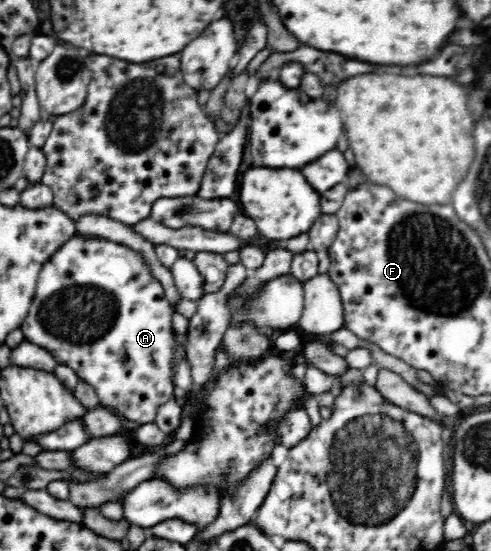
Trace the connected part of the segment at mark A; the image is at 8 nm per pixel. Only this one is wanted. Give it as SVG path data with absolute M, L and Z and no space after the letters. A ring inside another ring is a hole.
M76 232L55 251L53 256L50 256L50 259L41 269L32 304L26 320L21 326L21 332L24 340L50 351L58 365L66 365L72 368L80 378L80 381L92 386L101 406L112 408L132 422L144 424L146 422L154 422L158 408L170 399L175 399L173 396L175 385L172 377L172 374L174 374L173 368L176 367L175 352L177 346L172 325L174 312L176 311L173 306L165 298L162 284L153 276L152 269L149 268L146 260L138 251L101 236L88 236L88 234L82 235Z

